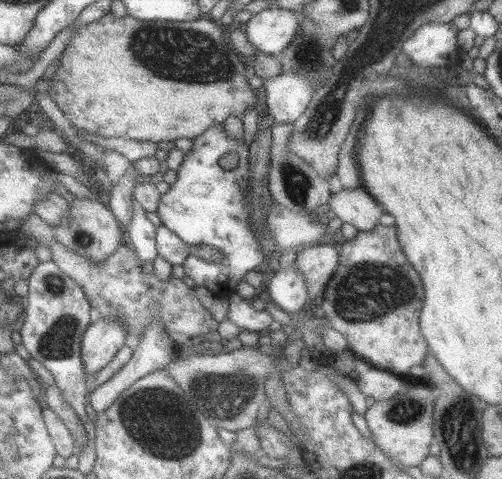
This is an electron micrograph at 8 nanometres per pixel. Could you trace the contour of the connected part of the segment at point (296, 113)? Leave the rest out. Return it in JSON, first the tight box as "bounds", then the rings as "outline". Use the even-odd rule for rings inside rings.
{"bounds":[267,73,314,123],"outline":[[[287,73],[267,79],[267,109],[275,123],[295,123],[307,113],[314,87],[299,73]]]}

